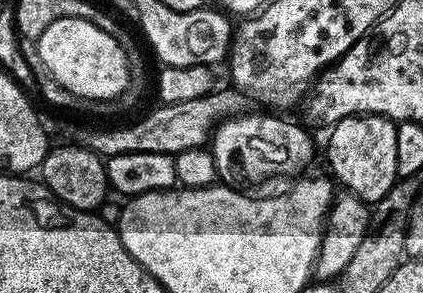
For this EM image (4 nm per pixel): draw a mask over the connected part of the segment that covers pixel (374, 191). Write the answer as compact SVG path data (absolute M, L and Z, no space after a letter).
M347 116L337 124L331 125L328 136L328 164L332 167L331 175L337 181L341 180L343 187L353 192L358 198L362 198L365 204L371 206L381 200L387 192L396 184L398 179L398 158L394 154L397 121L387 120L384 116Z

